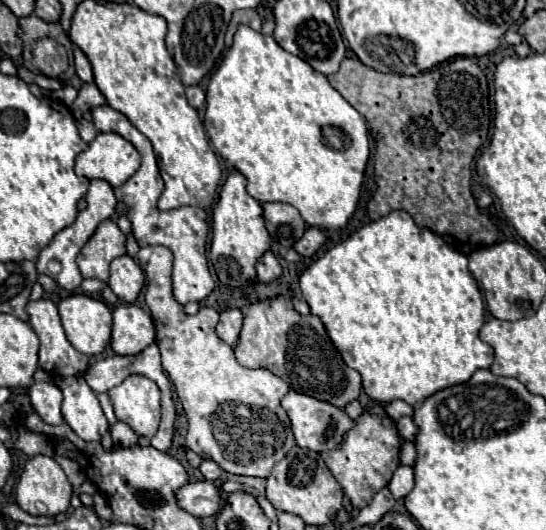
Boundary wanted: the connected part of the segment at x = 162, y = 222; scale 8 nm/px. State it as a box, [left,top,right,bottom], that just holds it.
[92,105,214,305]

